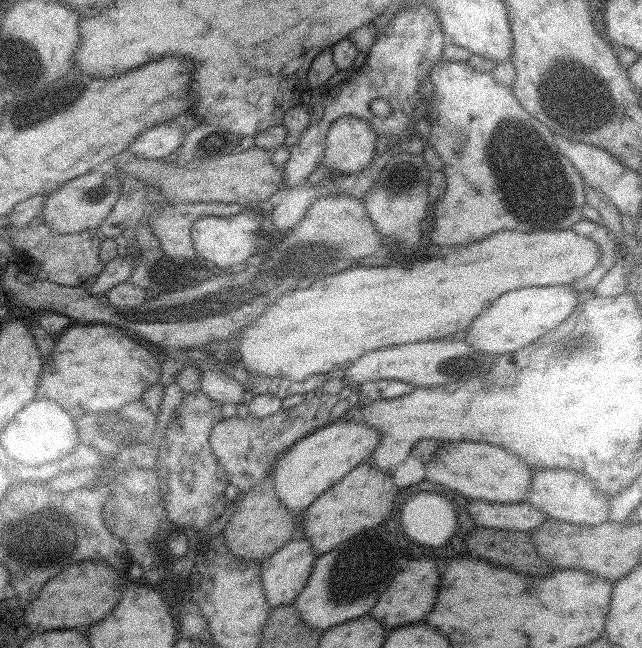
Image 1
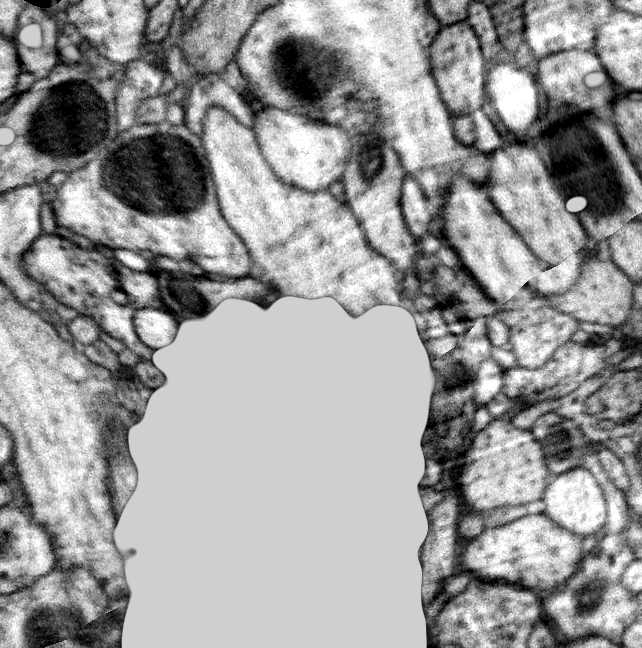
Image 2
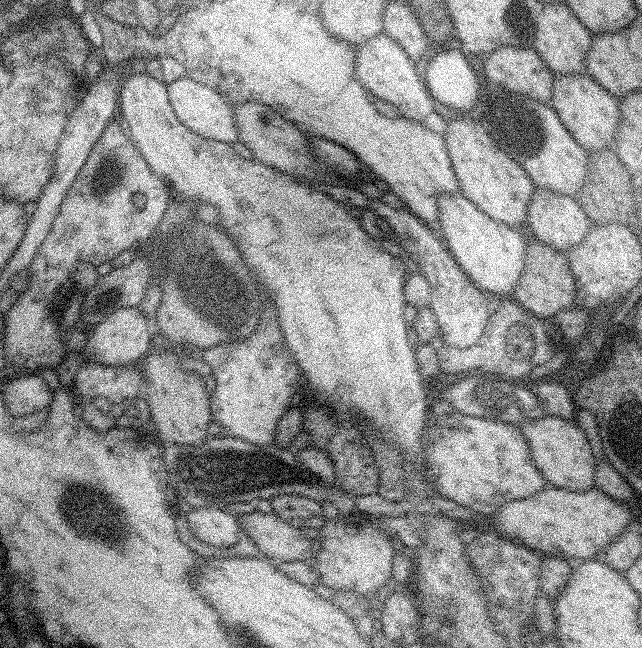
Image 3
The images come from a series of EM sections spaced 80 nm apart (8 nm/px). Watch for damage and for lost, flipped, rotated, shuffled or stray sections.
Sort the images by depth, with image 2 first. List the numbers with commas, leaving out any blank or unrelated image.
2, 1, 3

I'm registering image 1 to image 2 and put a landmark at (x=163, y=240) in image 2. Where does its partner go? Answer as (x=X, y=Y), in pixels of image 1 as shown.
(x=458, y=168)

